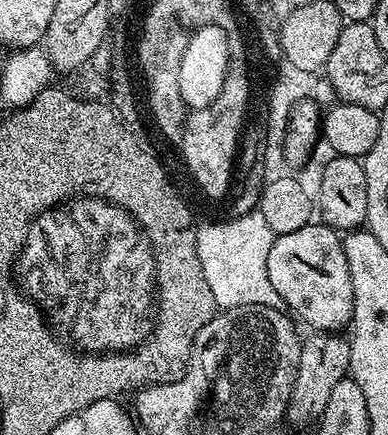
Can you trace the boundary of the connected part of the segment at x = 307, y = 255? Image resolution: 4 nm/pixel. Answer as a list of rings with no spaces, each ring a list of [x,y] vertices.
[[[312,221],[308,225],[304,225],[304,229],[296,229],[296,233],[284,233],[277,236],[267,257],[267,277],[272,283],[273,289],[276,289],[276,293],[282,298],[283,304],[288,308],[289,314],[299,324],[307,323],[311,332],[338,333],[343,330],[342,326],[345,323],[347,326],[353,320],[352,277],[348,273],[339,232],[335,231],[333,227],[328,227],[321,221]]]

